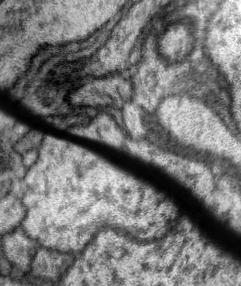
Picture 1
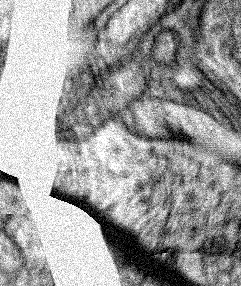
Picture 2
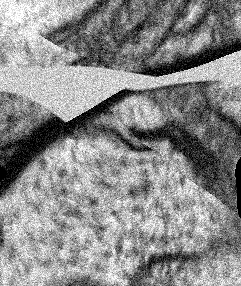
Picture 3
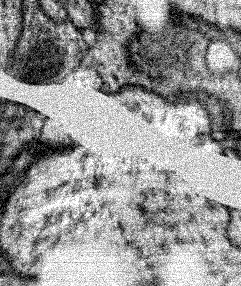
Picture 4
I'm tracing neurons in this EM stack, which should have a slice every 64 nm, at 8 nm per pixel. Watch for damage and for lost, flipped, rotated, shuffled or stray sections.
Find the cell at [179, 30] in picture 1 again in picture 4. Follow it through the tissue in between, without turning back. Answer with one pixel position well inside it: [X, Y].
[48, 3]

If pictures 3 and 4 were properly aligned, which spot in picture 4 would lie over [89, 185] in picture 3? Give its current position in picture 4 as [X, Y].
[143, 176]

